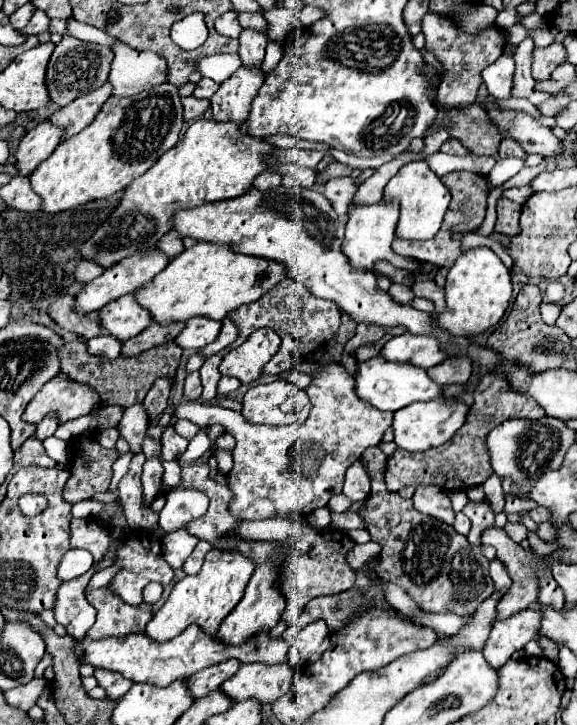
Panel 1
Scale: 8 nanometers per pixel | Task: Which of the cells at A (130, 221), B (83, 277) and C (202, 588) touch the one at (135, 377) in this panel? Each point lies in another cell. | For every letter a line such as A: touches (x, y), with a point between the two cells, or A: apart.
A: apart
B: apart
C: apart

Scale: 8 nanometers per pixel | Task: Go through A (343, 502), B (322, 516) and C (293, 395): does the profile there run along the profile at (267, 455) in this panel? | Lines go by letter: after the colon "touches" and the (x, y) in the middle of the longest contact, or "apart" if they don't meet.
A: touches (331, 496)
B: touches (315, 509)
C: touches (281, 424)

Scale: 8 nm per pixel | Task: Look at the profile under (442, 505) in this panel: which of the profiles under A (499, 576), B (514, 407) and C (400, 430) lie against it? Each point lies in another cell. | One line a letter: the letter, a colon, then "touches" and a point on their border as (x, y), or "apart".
A: apart
B: touches (433, 485)
C: apart

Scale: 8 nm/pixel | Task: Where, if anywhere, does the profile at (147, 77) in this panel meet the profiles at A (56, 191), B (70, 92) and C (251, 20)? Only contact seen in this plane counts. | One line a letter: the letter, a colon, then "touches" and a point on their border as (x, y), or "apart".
A: touches (139, 92)
B: touches (110, 64)
C: apart

